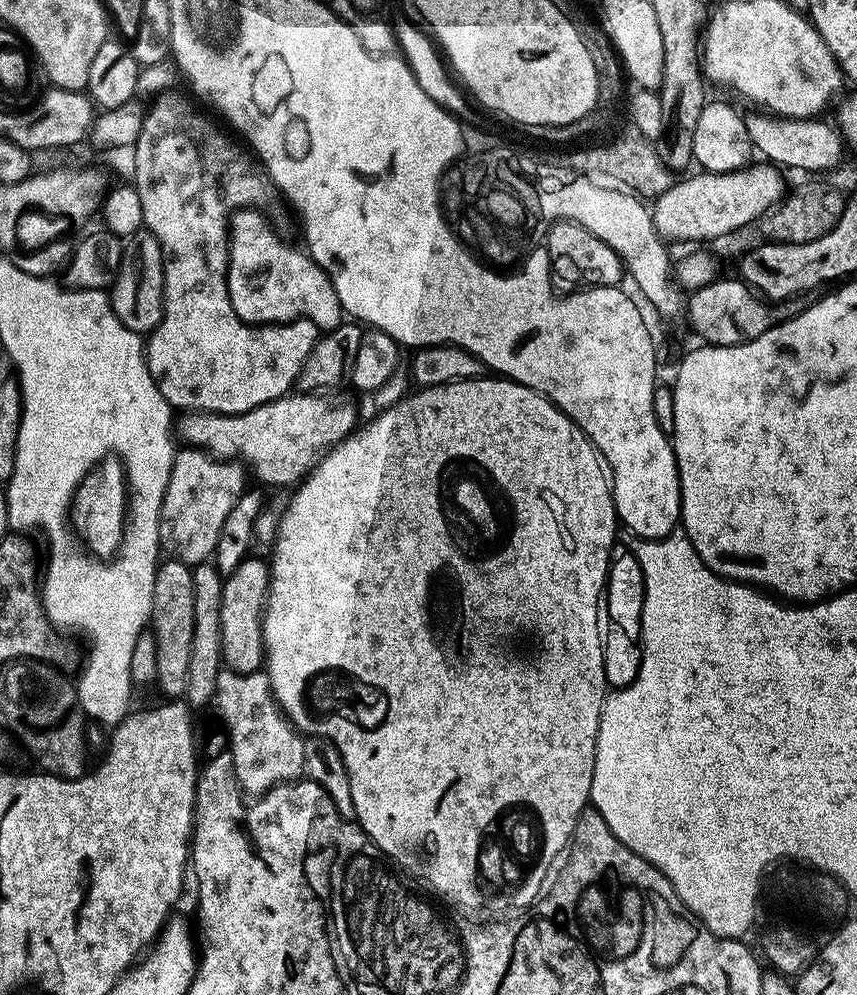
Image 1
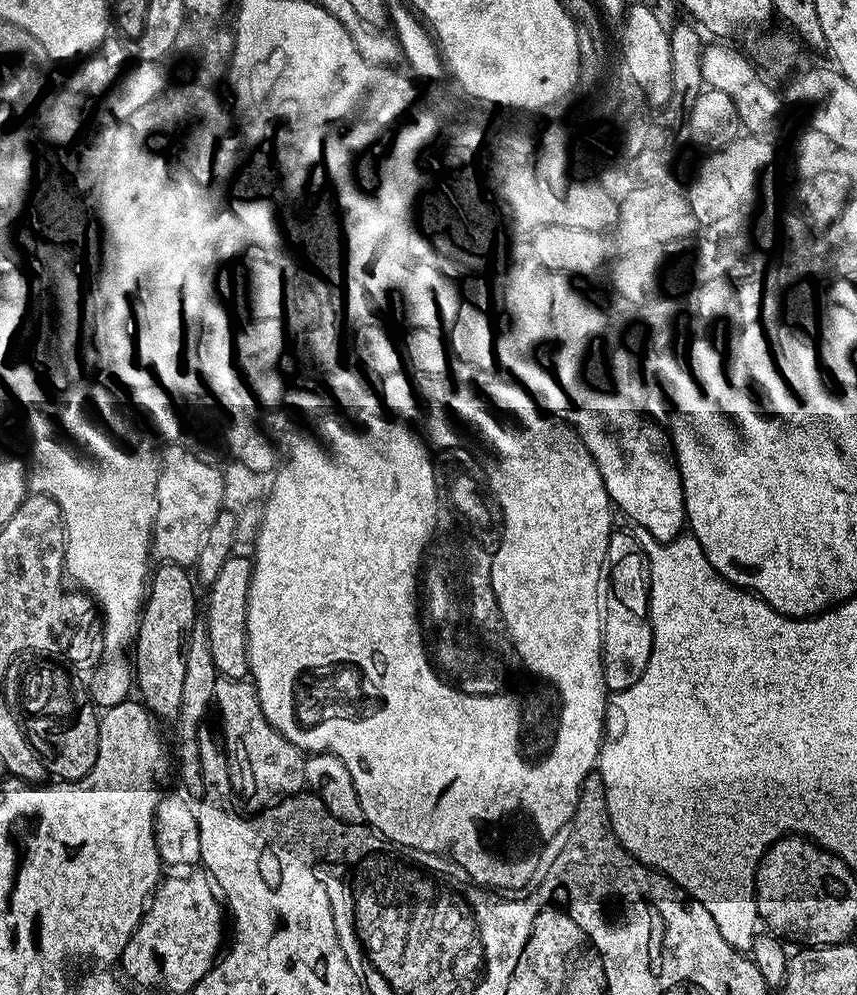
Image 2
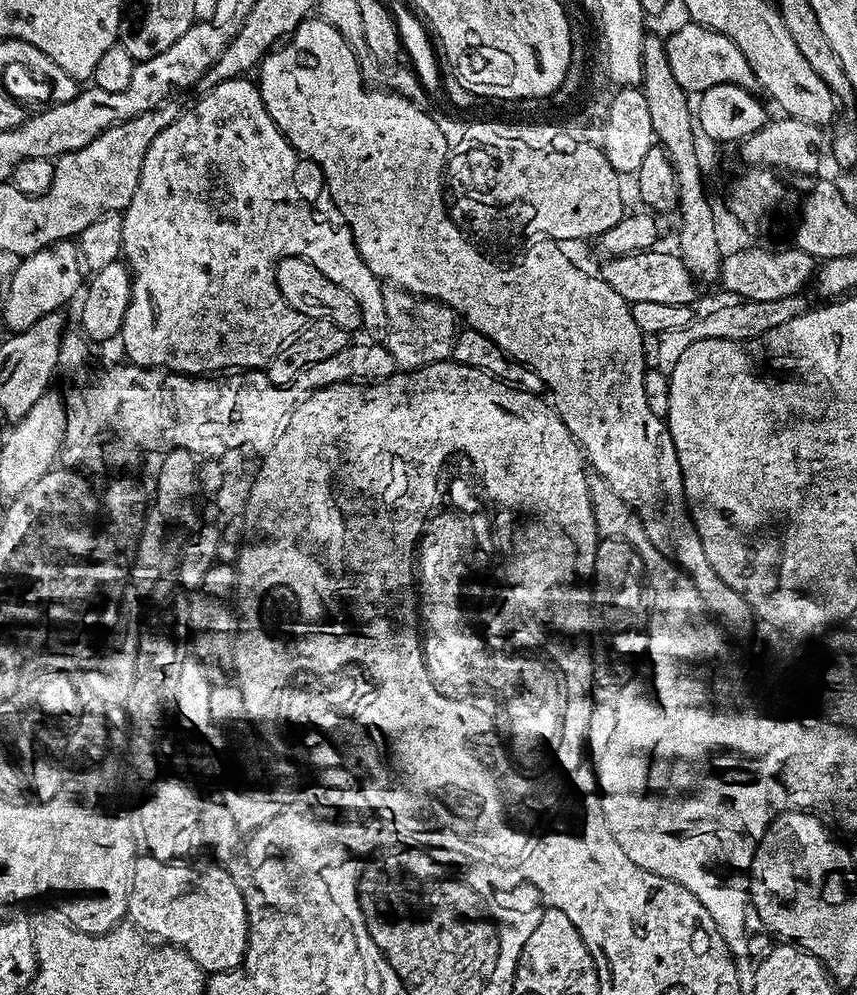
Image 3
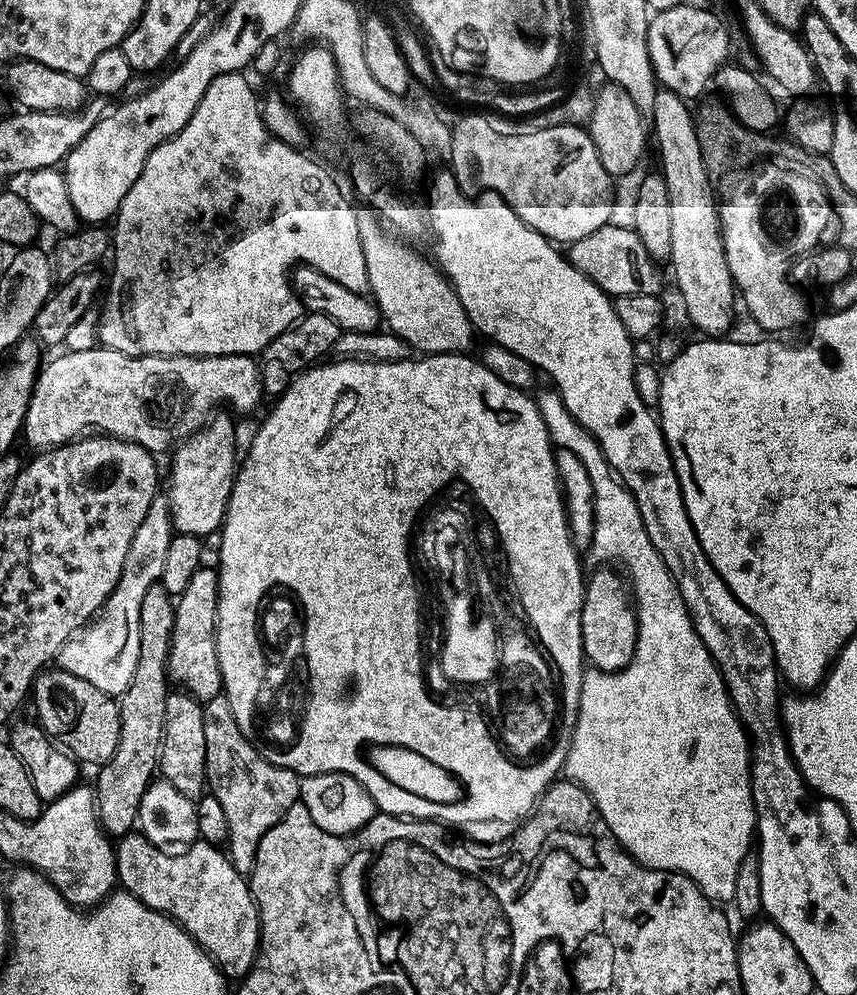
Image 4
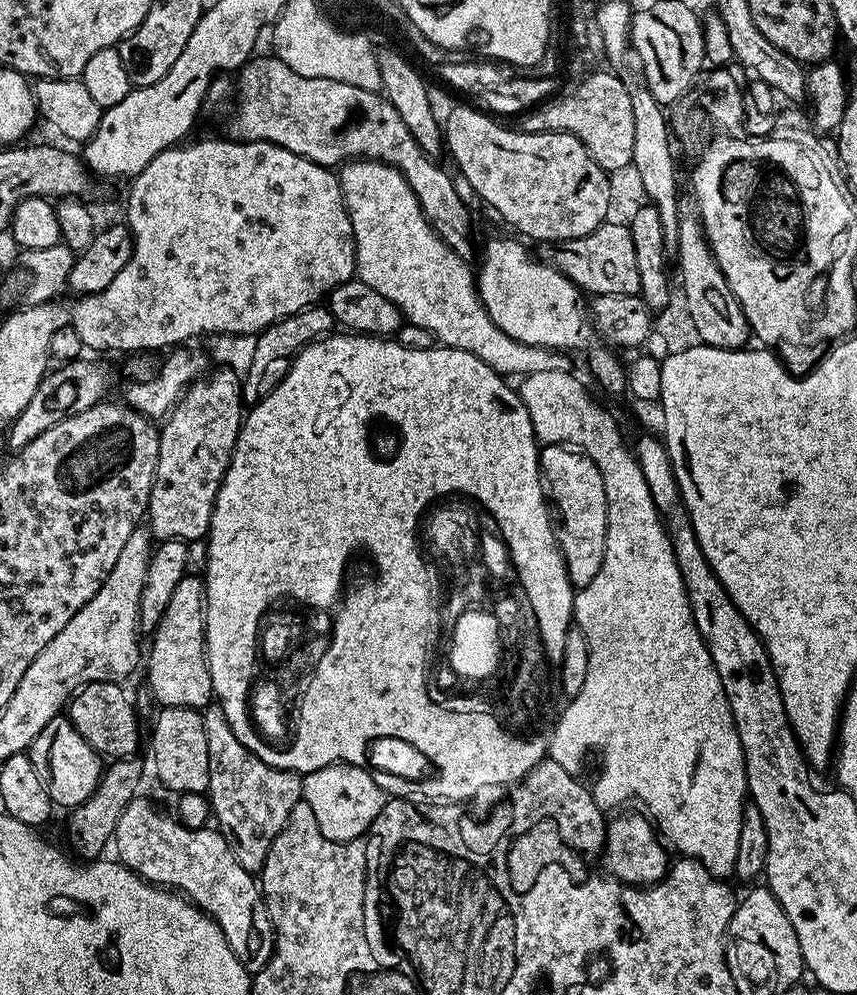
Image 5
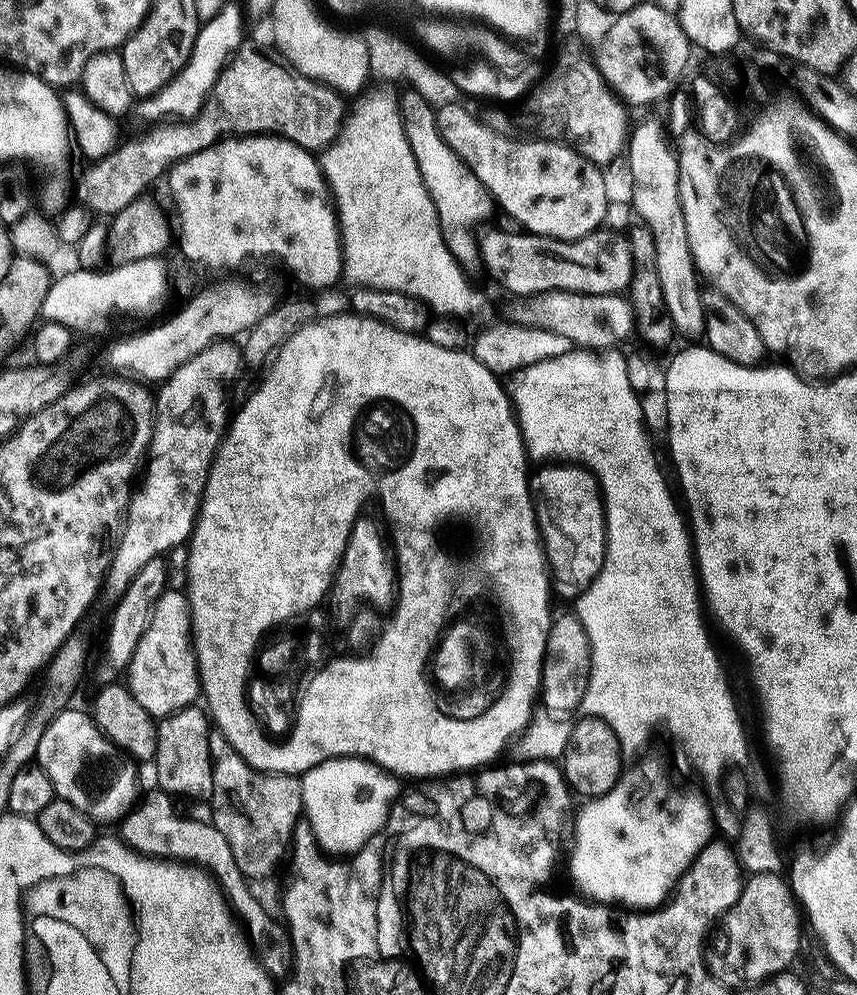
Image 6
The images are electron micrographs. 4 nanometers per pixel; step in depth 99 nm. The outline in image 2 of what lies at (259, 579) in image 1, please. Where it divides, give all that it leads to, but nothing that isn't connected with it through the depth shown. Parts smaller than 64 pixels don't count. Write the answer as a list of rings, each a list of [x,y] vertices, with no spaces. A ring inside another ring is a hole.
[[[233,554],[228,557],[226,566],[218,570],[218,578],[207,589],[208,592],[208,641],[210,654],[214,654],[216,671],[221,677],[242,680],[248,671],[248,631],[246,630],[246,610],[248,591],[252,577],[252,560],[249,557]]]

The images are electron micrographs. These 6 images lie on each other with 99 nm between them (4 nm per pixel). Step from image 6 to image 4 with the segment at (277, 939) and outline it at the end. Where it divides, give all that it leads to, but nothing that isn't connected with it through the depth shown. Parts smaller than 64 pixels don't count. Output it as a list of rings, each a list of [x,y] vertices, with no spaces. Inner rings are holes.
[[[133,830],[128,835],[119,837],[116,849],[116,878],[119,887],[125,892],[134,894],[146,906],[150,906],[154,910],[158,910],[164,916],[170,916],[185,932],[188,932],[203,947],[209,956],[213,957],[217,964],[220,965],[225,977],[243,978],[247,976],[253,964],[256,963],[256,954],[260,950],[260,911],[256,908],[256,899],[252,897],[252,890],[249,881],[246,879],[245,873],[239,872],[232,864],[231,859],[217,845],[207,842],[193,842],[187,845],[183,850],[176,850],[171,856],[171,851],[165,850],[156,844],[152,844],[147,837],[141,835],[139,831]]]

